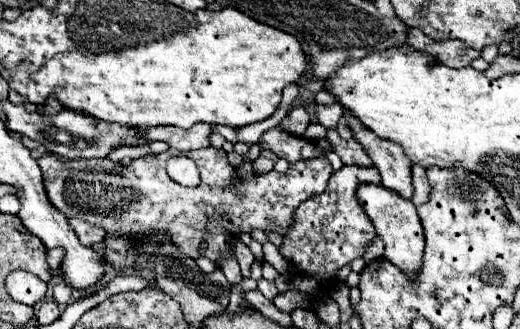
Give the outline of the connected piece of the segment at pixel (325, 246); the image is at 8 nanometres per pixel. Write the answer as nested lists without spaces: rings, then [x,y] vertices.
[[[343,166],[339,172],[333,172],[327,190],[319,196],[311,196],[295,210],[293,226],[283,238],[283,246],[279,248],[281,254],[293,264],[299,274],[309,274],[319,284],[323,284],[323,287],[319,287],[322,290],[320,292],[331,290],[333,284],[337,284],[337,280],[333,278],[335,272],[351,260],[361,258],[365,254],[365,248],[377,236],[371,220],[367,218],[357,200],[357,188],[367,182],[377,186],[381,184],[381,176],[375,166]]]

